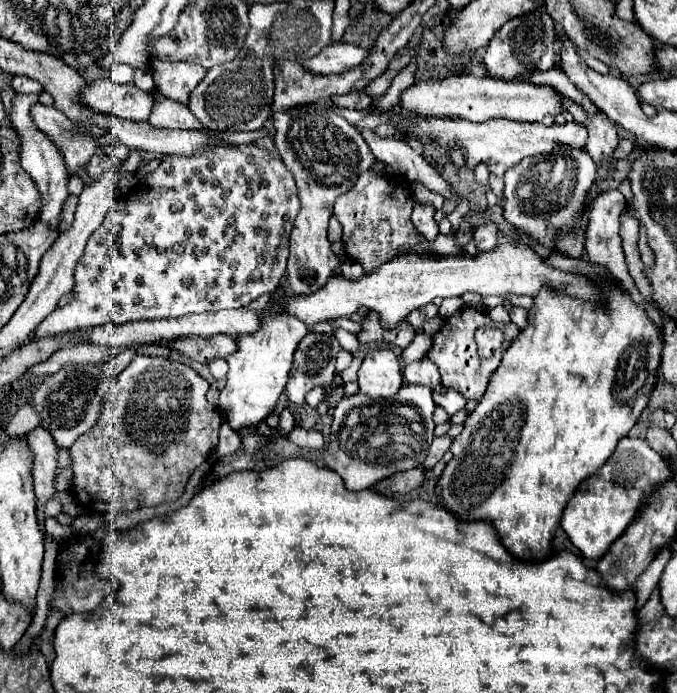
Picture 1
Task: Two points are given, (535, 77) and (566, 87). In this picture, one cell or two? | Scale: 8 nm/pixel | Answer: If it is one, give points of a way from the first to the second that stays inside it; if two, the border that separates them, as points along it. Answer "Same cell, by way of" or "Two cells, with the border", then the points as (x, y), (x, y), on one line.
Same cell, by way of (564, 85)

